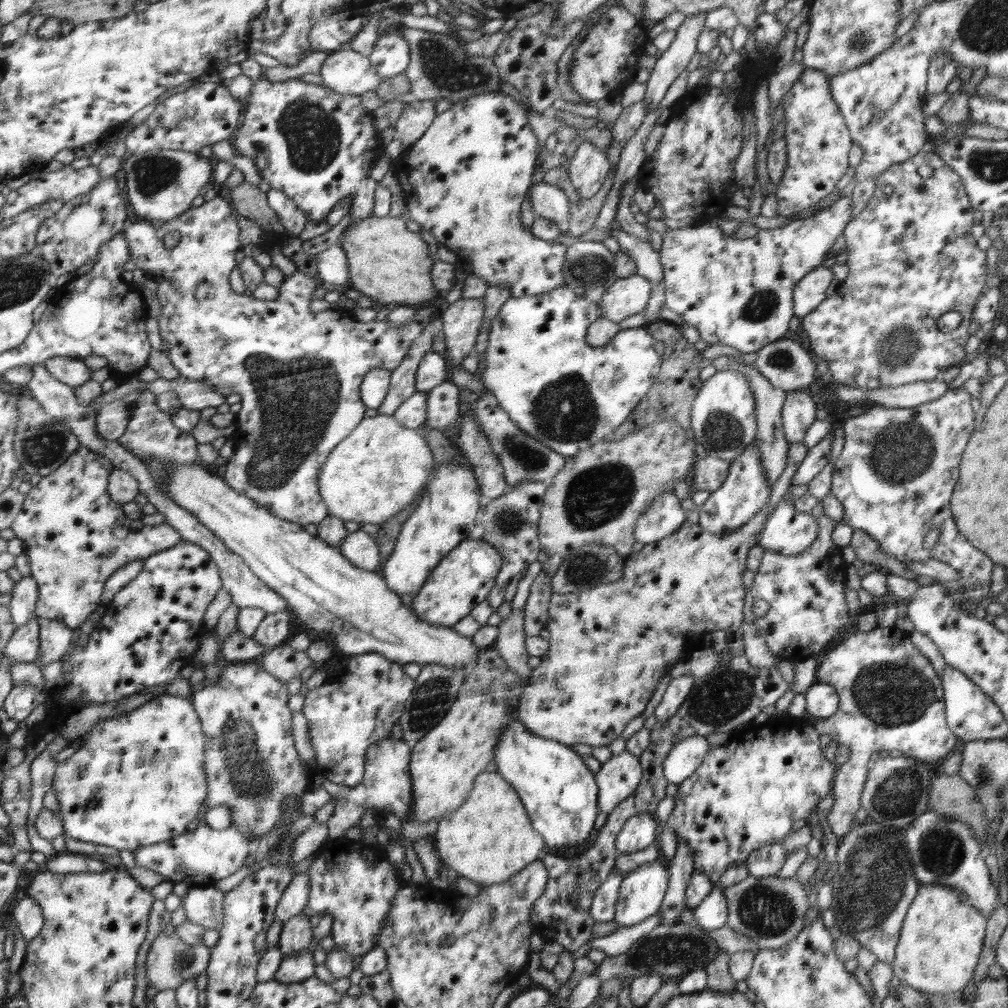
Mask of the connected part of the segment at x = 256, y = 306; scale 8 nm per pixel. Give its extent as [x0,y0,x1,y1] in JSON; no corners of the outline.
[126,191,436,527]

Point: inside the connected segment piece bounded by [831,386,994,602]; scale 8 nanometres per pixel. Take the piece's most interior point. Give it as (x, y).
(894, 478)

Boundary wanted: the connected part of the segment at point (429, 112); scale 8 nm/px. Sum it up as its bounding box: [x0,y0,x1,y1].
[394,99,437,148]

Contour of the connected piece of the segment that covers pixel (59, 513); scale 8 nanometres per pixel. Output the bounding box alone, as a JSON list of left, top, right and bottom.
[11,445,184,630]

